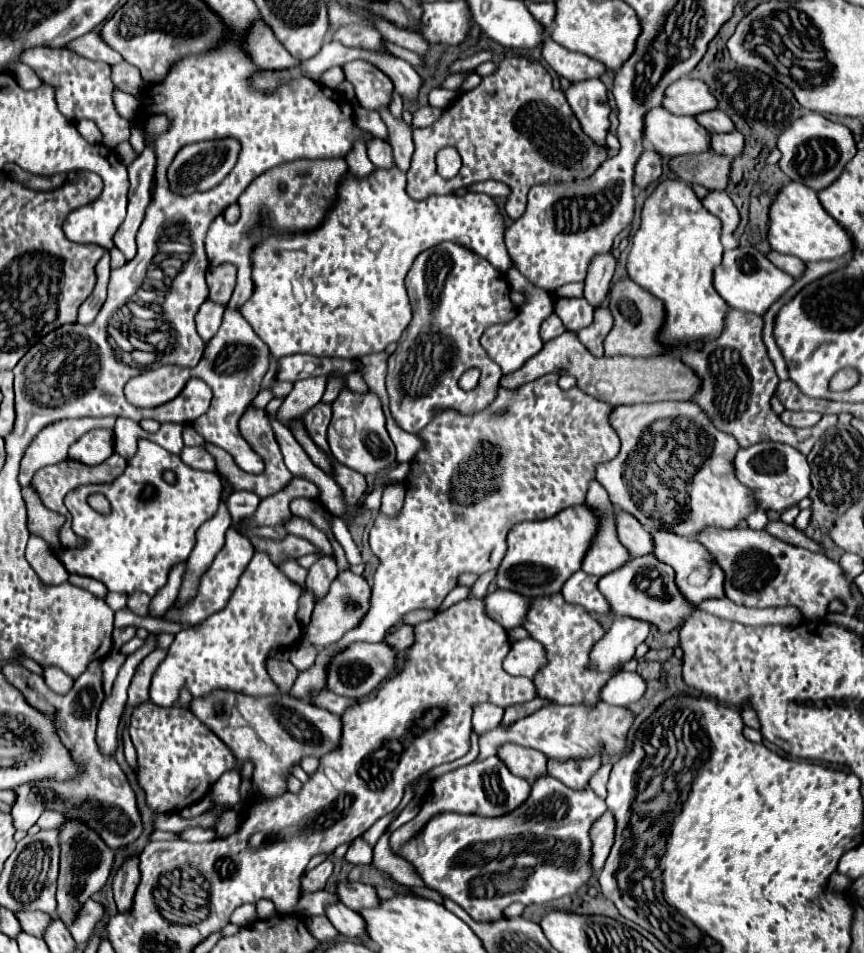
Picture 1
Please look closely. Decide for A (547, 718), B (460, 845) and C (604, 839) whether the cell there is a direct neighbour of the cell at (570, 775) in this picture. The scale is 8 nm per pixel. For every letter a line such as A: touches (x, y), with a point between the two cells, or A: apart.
A: touches (575, 759)
B: touches (565, 784)
C: apart

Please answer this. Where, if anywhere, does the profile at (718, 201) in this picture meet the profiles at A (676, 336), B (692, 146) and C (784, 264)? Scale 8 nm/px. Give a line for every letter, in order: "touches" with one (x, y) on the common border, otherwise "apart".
A: touches (712, 214)
B: apart
C: apart

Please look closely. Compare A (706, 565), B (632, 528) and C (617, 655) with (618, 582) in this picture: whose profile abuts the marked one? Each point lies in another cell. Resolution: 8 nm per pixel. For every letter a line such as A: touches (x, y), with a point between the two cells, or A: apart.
A: touches (675, 579)
B: touches (642, 556)
C: touches (633, 618)

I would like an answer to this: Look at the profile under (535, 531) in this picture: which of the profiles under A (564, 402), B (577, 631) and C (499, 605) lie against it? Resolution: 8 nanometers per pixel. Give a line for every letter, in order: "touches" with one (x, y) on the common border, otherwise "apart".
A: touches (531, 521)
B: touches (545, 596)
C: touches (515, 591)

